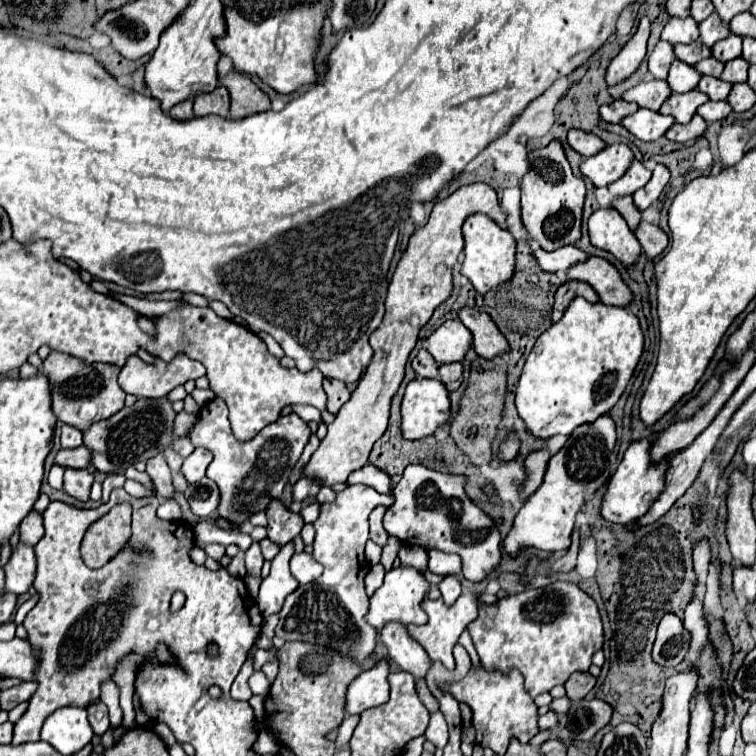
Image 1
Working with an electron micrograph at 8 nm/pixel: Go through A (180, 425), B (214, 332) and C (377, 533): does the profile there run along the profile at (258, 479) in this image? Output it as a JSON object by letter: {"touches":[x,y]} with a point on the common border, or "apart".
{"A":{"touches":[193,425]},"B":{"touches":[231,427]},"C":"apart"}

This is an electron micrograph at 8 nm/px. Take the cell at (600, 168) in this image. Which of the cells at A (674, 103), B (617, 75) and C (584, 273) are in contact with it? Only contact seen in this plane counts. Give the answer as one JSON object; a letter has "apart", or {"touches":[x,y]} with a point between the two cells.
{"A":"apart","B":"apart","C":"apart"}

